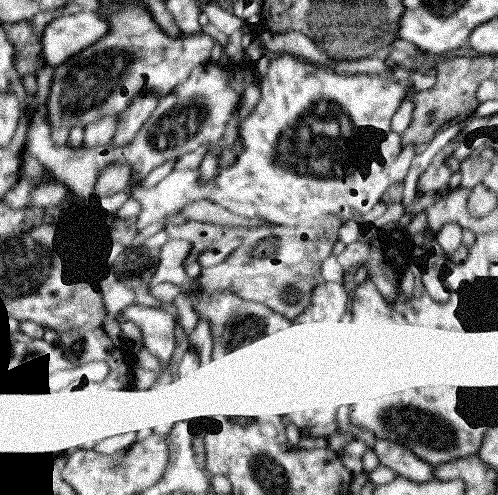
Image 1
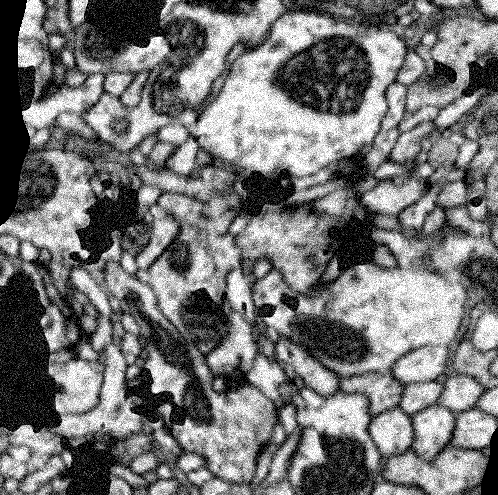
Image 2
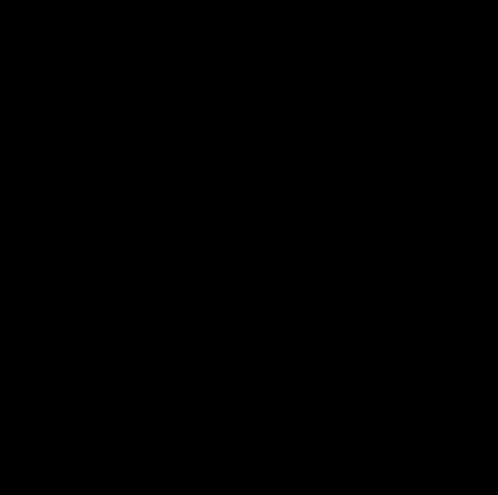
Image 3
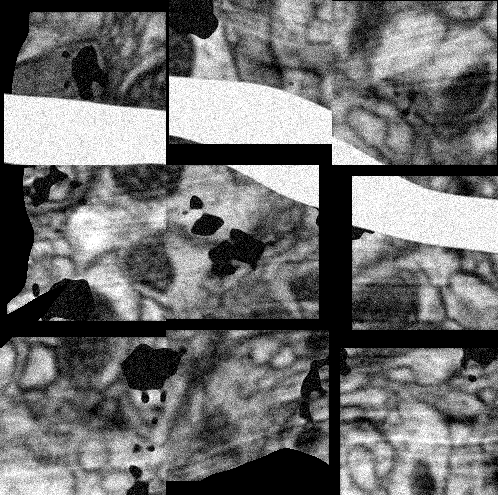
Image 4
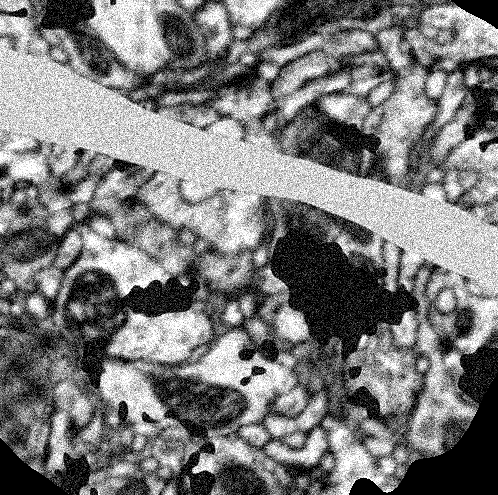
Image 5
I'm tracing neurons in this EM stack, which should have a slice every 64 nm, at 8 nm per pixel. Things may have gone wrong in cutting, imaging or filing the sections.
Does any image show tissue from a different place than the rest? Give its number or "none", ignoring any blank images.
none

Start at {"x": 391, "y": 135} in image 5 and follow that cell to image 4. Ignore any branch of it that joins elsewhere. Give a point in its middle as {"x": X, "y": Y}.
{"x": 436, "y": 356}

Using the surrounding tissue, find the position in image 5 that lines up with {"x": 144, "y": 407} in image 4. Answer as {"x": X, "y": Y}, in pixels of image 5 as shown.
{"x": 321, "y": 460}

